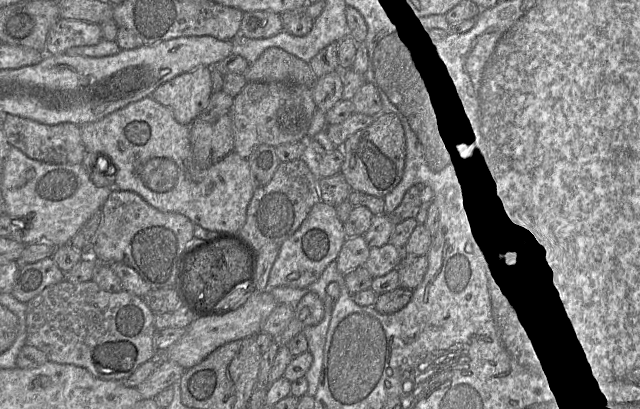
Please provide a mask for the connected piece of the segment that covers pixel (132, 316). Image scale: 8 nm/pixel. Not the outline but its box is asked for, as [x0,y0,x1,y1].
[26,281,156,381]

